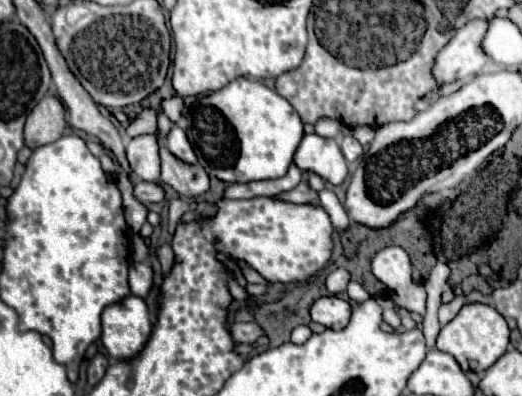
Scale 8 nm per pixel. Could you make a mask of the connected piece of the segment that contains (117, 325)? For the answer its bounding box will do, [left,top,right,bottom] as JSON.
[102,296,152,360]

